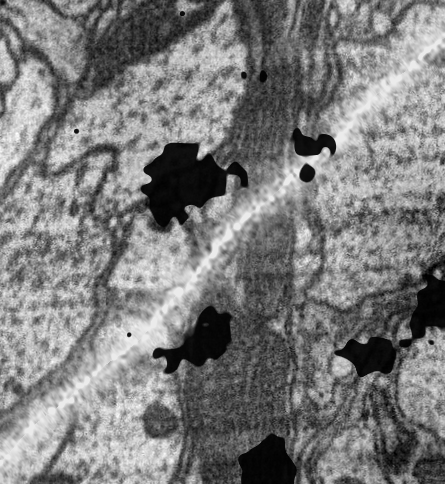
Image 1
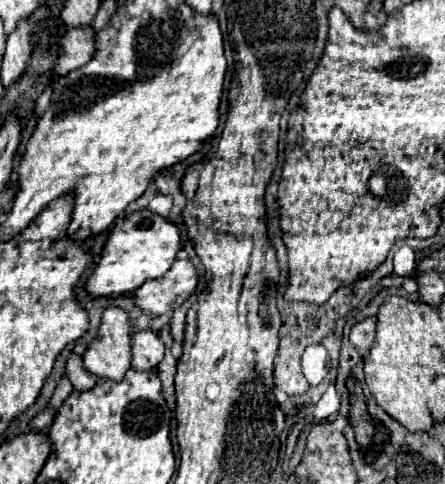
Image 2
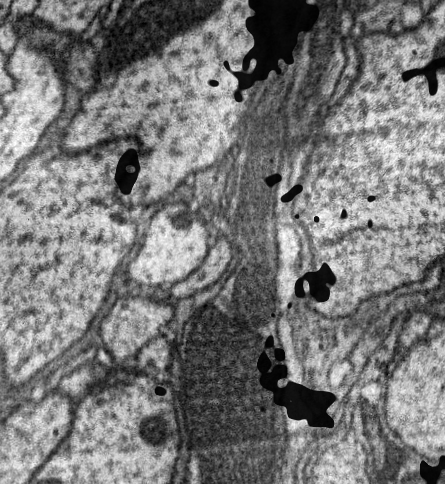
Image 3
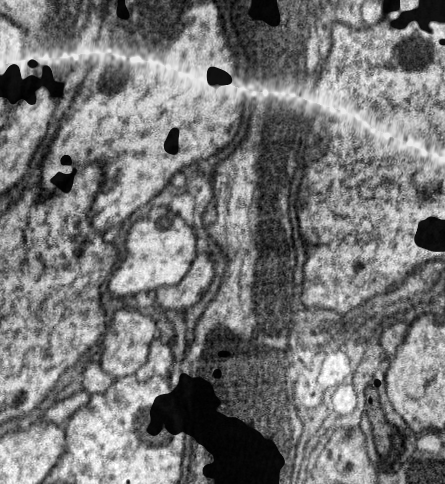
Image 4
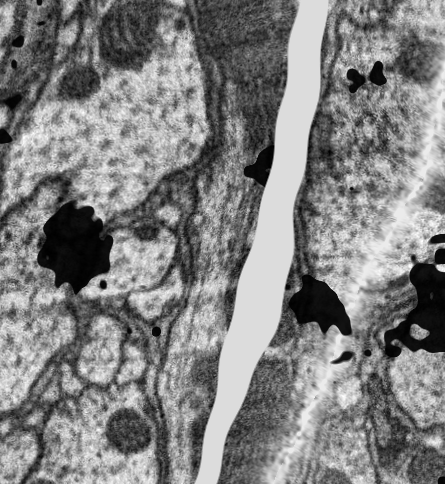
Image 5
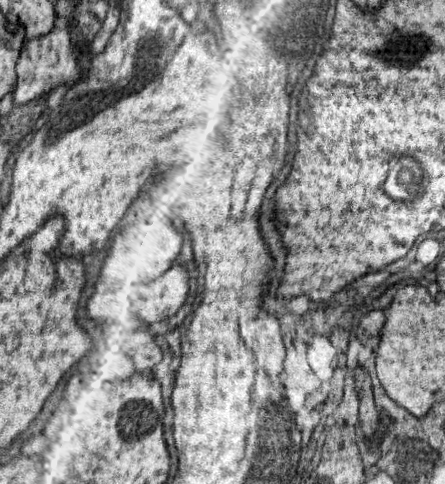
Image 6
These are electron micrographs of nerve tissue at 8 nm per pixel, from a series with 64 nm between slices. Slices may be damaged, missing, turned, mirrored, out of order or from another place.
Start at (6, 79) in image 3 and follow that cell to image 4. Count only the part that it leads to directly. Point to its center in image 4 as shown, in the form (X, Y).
(5, 41)

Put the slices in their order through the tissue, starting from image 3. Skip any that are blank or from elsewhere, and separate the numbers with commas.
3, 1, 4, 5, 2, 6

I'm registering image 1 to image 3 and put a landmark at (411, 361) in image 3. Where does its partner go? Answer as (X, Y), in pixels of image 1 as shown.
(417, 358)

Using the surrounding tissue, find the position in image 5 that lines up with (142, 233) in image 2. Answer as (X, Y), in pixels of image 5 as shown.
(137, 243)

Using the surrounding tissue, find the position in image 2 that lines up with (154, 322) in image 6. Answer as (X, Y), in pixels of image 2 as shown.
(151, 321)

